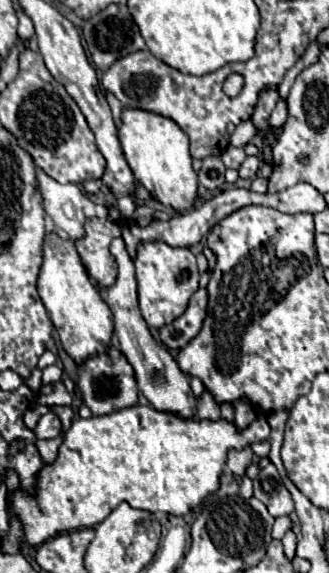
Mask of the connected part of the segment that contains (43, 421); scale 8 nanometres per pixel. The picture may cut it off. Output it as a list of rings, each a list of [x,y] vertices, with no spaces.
[[[47,412],[45,416],[39,418],[37,428],[35,428],[33,432],[35,432],[37,438],[47,438],[47,440],[49,440],[49,438],[57,438],[57,436],[61,436],[63,426],[61,426],[61,420],[57,418],[57,414]]]

